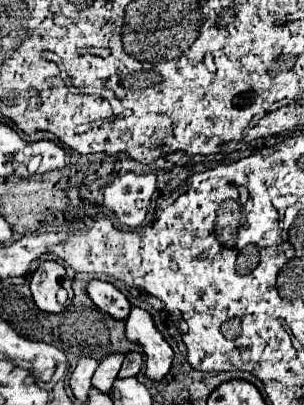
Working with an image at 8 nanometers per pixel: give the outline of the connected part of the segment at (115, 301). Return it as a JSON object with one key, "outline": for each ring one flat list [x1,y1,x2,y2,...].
{"outline":[[93,279,87,283,87,293,101,311,109,313,115,319,127,319,131,305,125,299,125,295,117,287,113,287,111,283]]}

